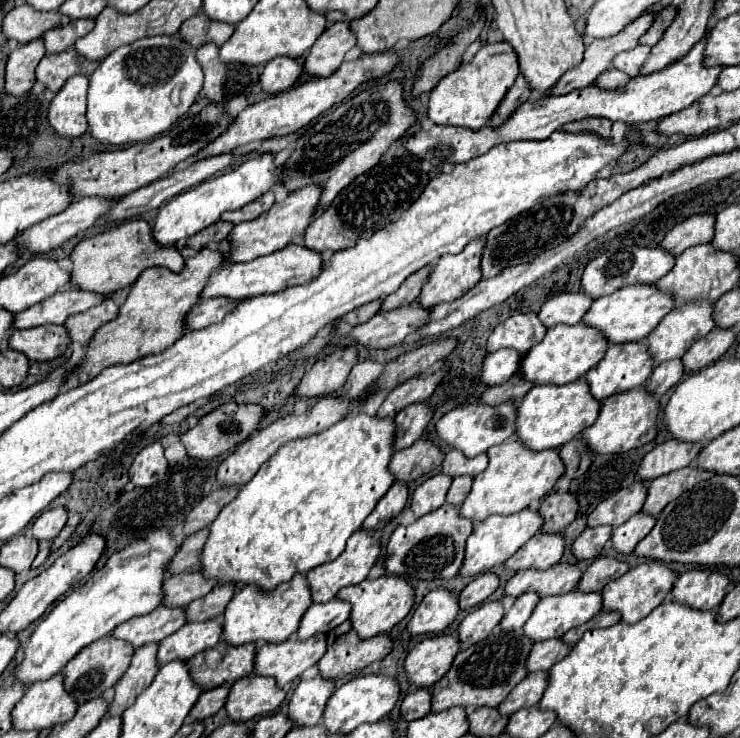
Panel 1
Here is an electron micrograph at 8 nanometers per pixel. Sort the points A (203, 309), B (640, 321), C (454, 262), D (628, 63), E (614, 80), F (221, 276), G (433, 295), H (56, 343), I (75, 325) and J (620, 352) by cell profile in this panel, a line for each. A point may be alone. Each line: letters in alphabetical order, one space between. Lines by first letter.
A
B
C G
D
E
F
H
I
J

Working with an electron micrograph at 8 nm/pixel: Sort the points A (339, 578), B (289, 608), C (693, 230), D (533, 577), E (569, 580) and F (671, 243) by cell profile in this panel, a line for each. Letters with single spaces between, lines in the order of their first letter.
A
B
C F
D E

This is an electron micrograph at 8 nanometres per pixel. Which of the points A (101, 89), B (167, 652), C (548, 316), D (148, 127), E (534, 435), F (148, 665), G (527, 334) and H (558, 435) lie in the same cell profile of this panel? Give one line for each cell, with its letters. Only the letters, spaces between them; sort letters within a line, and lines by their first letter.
A D
B
C
E H
F
G

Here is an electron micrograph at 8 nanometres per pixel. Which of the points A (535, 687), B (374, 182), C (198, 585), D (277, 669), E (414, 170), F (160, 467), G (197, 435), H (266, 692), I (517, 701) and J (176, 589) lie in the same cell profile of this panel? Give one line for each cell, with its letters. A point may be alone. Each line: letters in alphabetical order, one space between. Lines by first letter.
A I
B E
C J
D
F
G
H

